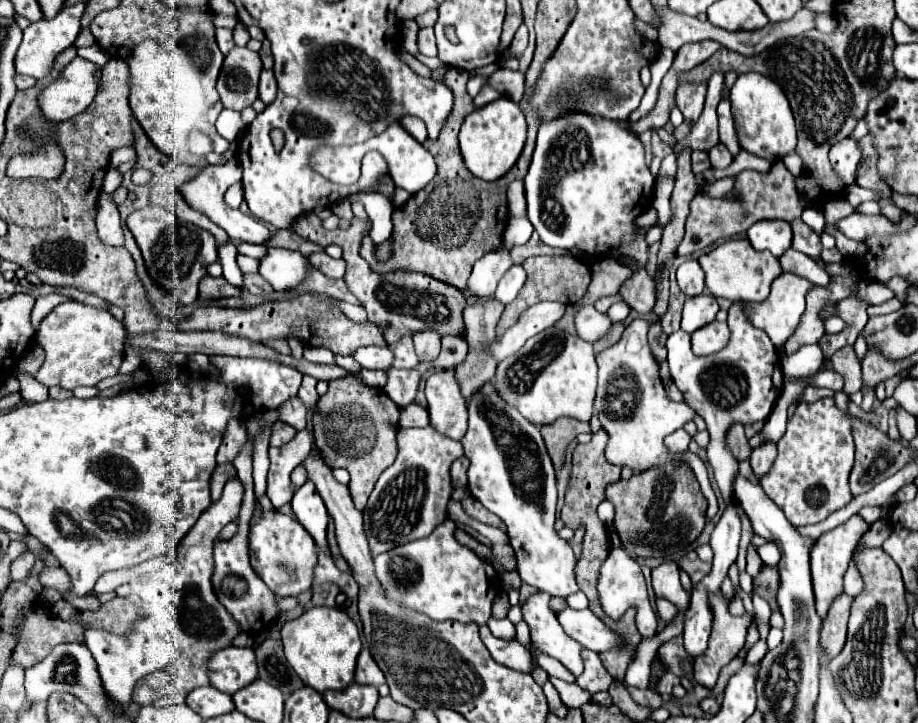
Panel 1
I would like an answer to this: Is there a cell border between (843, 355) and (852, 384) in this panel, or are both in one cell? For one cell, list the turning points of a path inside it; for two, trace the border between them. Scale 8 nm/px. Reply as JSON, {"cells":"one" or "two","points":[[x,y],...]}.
{"cells":"one","points":[[850,370]]}

